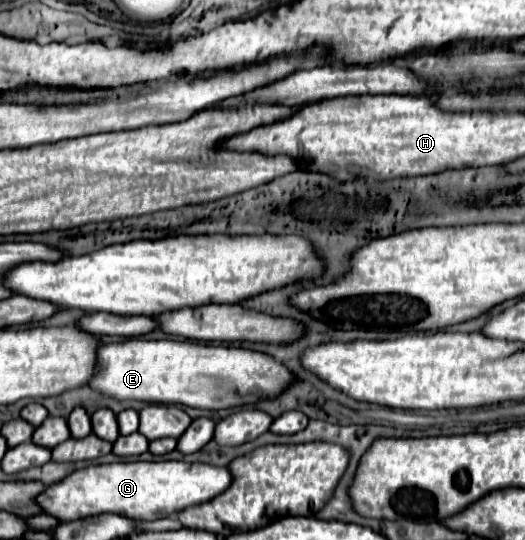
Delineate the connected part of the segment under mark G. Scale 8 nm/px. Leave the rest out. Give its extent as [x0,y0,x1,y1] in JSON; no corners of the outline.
[38,462,232,520]

